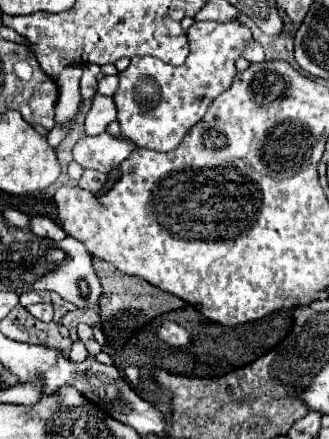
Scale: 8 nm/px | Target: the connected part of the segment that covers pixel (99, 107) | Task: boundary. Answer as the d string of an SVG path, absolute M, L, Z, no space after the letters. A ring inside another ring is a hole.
M97 94L97 96L93 98L91 110L89 110L87 116L85 116L85 132L87 132L89 136L97 136L97 134L101 134L101 132L107 128L107 124L109 124L111 120L115 120L115 118L117 118L115 102L113 102L109 96Z

